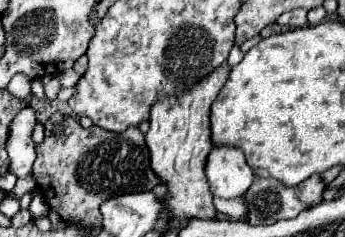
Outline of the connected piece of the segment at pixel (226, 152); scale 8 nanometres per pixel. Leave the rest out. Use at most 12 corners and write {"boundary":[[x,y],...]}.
{"boundary":[[212,144],[206,176],[212,194],[242,196],[254,180],[244,152]]}

